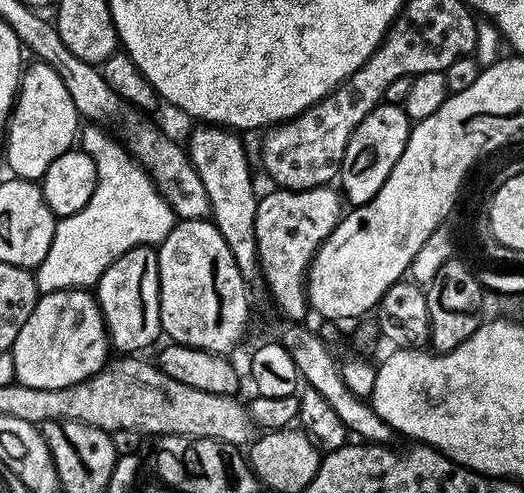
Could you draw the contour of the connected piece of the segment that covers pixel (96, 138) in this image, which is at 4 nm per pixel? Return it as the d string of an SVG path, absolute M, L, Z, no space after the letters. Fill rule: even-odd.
M89 127L85 133L82 132L79 137L80 148L84 149L87 155L91 155L91 159L95 163L97 168L97 186L95 187L95 195L91 195L91 199L87 203L87 207L83 207L83 211L75 211L75 215L70 217L62 217L58 220L57 226L55 227L55 235L51 239L51 247L47 251L47 255L43 259L43 263L37 266L35 270L35 276L37 278L37 291L38 294L43 293L54 293L55 291L63 291L64 289L89 289L90 287L96 286L97 280L103 275L103 271L107 267L111 267L111 263L115 263L115 259L119 259L119 255L123 255L127 251L131 251L137 245L147 245L150 247L156 247L161 244L161 241L169 232L173 229L175 224L175 216L173 209L165 201L163 195L157 189L155 182L146 172L144 166L137 160L134 160L132 154L128 152L124 144L116 136L108 137L104 133L104 128L101 127Z

